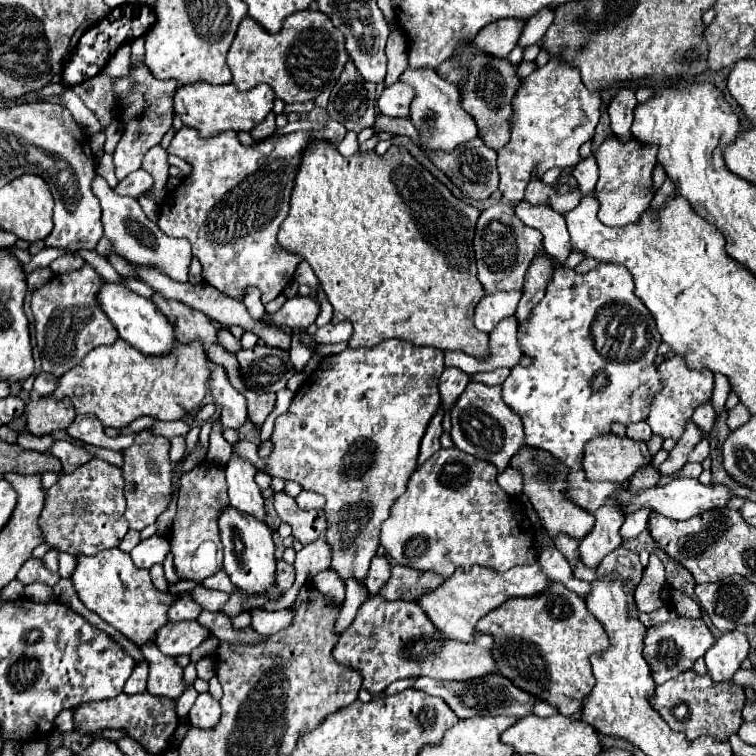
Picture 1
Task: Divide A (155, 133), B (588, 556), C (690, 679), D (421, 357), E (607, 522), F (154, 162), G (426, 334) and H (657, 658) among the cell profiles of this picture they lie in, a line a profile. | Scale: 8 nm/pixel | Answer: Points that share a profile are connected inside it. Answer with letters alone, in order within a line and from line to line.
A
B E
C
D
F
G
H

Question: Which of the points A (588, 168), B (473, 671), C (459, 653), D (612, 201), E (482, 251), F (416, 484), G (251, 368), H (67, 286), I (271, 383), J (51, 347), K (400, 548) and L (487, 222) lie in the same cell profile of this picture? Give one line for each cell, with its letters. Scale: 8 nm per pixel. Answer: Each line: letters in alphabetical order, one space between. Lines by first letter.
A
B C
D
E L
F K
G I
H J

